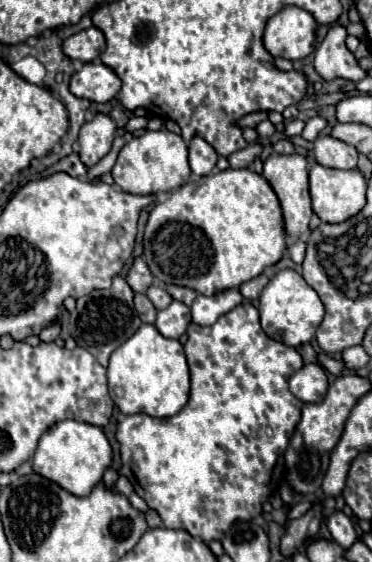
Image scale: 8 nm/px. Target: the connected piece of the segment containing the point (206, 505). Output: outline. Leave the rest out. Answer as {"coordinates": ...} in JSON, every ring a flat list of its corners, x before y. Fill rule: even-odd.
{"coordinates":[[251,302,223,314,213,326,189,324,185,356,191,374,191,394,183,410,171,418,131,414,117,424,121,444,121,474,129,476,135,492,153,508,165,528,187,530,203,542,219,540,237,520,251,520,263,512,263,502,283,480,283,454,301,416,301,402,289,392,287,380,303,366,301,354,271,340,261,324,259,310],[267,430,273,430,273,436]]}

